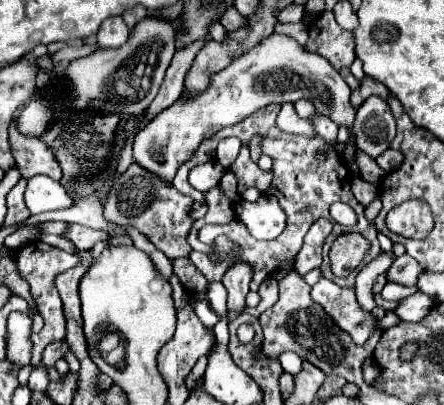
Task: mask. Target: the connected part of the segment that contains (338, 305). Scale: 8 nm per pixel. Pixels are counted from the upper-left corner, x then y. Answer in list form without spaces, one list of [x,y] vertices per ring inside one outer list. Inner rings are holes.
[[[321,278],[311,288],[311,298],[325,308],[339,328],[351,334],[355,344],[363,344],[371,336],[371,330],[377,328],[377,320],[359,308],[353,288],[341,288],[335,282]]]

